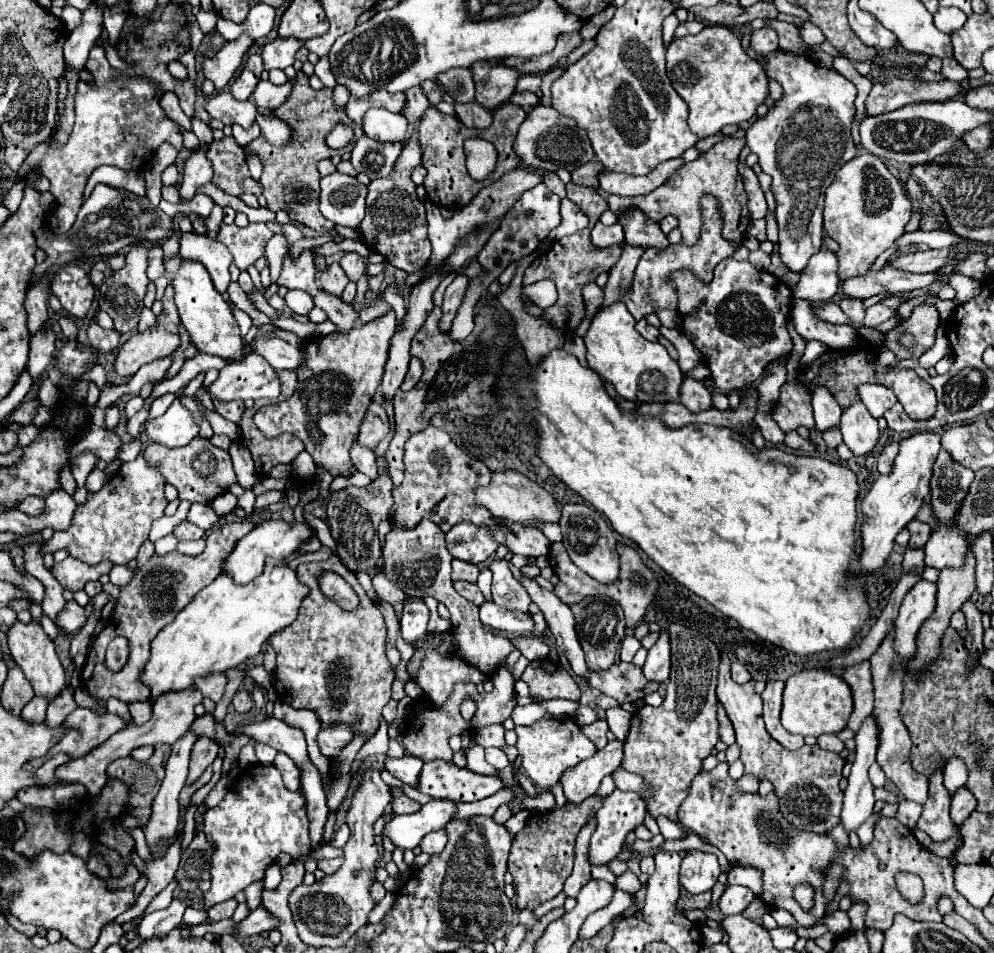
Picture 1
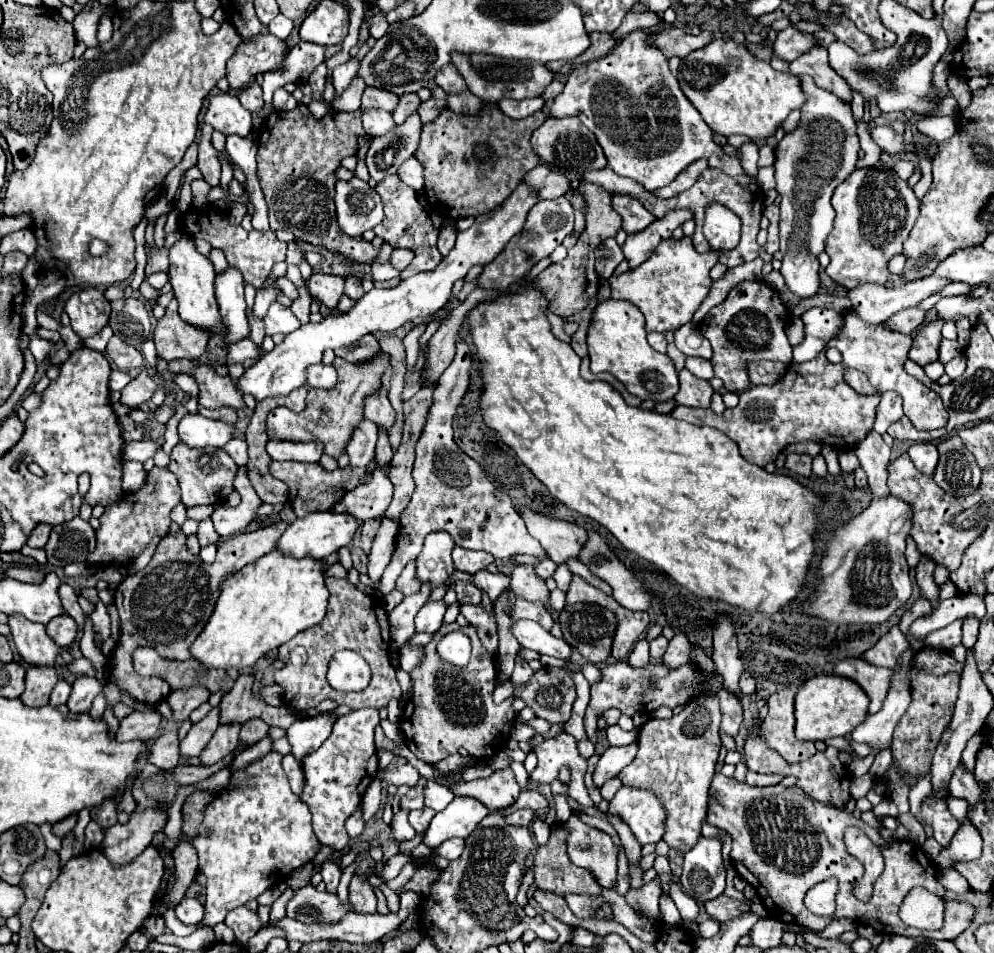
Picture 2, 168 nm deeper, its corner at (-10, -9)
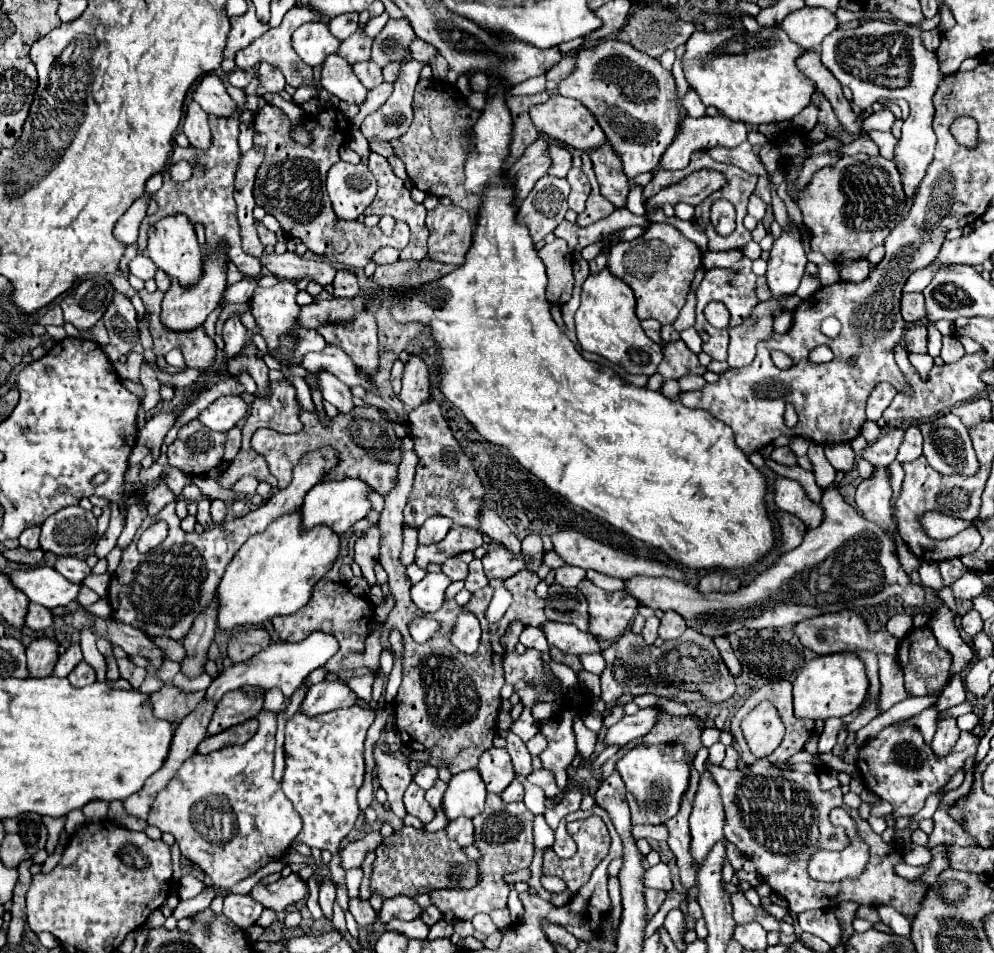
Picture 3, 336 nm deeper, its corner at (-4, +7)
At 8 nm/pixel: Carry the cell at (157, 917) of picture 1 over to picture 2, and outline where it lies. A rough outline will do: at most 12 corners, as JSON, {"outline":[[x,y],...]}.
{"outline":[[184,898],[176,916],[184,924],[200,924],[204,904],[198,898]]}

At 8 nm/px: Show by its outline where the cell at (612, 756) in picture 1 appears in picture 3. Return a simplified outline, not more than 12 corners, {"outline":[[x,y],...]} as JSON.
{"outline":[[658,708],[638,710],[608,728],[604,746],[626,746],[652,730]]}

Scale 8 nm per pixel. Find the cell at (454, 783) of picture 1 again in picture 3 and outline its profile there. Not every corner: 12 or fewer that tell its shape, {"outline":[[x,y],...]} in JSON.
{"outline":[[488,748],[478,772],[492,794],[514,780],[506,748]]}

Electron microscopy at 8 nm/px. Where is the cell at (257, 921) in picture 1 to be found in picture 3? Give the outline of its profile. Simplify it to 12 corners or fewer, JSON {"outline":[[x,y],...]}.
{"outline":[[408,896],[382,902],[380,922],[412,920],[424,910]]}

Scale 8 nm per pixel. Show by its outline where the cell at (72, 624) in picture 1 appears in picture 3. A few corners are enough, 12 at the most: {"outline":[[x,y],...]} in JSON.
{"outline":[[30,604],[26,626],[46,630],[54,616],[40,604]]}

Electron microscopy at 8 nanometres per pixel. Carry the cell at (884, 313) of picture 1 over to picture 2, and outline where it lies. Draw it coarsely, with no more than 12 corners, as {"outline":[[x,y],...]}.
{"outline":[[908,308],[892,318],[888,326],[902,334],[914,334],[926,318],[926,310]]}

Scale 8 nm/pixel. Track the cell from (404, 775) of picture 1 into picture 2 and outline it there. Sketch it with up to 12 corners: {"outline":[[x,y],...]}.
{"outline":[[428,780],[426,806],[444,810],[454,794],[444,784]]}

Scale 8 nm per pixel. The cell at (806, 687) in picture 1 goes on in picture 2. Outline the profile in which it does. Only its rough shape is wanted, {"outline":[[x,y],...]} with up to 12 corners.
{"outline":[[822,674],[796,694],[796,738],[848,736],[868,716],[850,678]]}

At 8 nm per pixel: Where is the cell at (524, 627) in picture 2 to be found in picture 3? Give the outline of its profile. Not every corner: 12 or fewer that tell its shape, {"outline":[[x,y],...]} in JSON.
{"outline":[[544,622],[548,644],[568,654],[600,652],[598,638],[572,624]]}

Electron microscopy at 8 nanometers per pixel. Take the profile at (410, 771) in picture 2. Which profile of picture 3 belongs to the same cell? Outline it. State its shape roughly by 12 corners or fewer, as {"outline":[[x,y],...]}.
{"outline":[[374,746],[380,786],[398,818],[412,782],[408,760]]}

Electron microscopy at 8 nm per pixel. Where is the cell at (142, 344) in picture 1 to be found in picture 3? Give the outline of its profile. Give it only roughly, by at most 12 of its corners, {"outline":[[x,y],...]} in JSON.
{"outline":[[210,254],[204,280],[172,280],[160,322],[172,332],[204,324],[226,288],[226,256]]}

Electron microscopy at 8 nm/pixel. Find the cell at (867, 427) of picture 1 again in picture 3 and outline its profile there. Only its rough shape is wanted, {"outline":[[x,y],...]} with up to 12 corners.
{"outline":[[876,466],[856,490],[858,510],[894,530],[888,470]]}

